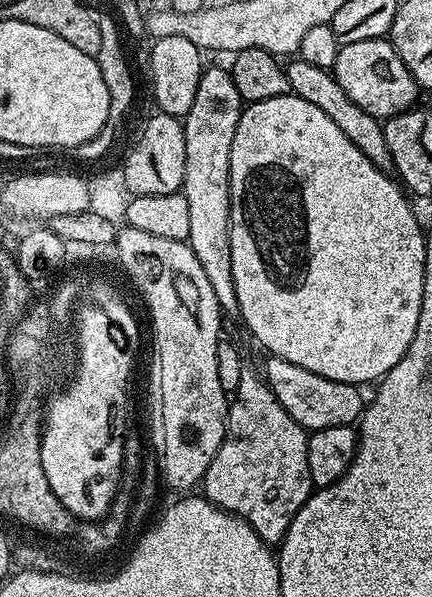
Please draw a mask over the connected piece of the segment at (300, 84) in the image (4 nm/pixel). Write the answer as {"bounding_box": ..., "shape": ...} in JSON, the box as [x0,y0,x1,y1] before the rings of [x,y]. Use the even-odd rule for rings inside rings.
{"bounding_box":[286,60,392,172],"shape":[[[299,60],[292,61],[286,66],[289,91],[297,94],[302,100],[310,100],[310,104],[316,105],[317,108],[322,108],[322,112],[326,112],[326,116],[330,116],[330,120],[334,120],[334,124],[338,124],[342,132],[346,132],[350,144],[354,144],[354,148],[358,148],[362,156],[366,156],[378,169],[385,172],[391,171],[392,157],[390,148],[386,148],[386,136],[381,119],[370,116],[366,108],[358,108],[358,104],[354,104],[354,100],[350,100],[346,92],[342,92],[342,84],[338,84],[331,70],[314,68],[314,64],[306,64]]]}

